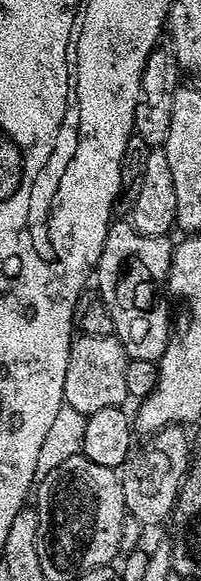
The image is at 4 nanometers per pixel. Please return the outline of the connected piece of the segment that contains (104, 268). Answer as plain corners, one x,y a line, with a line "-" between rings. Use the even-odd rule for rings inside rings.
117,223
110,227
107,238
103,242
103,250
97,259
95,284
97,280
97,288
101,291
99,300
100,303
107,306
107,310
111,314
113,331
123,346
126,356
130,360
156,362
167,350
171,339
171,304
165,291
175,244
169,236
144,236
133,229
132,223

